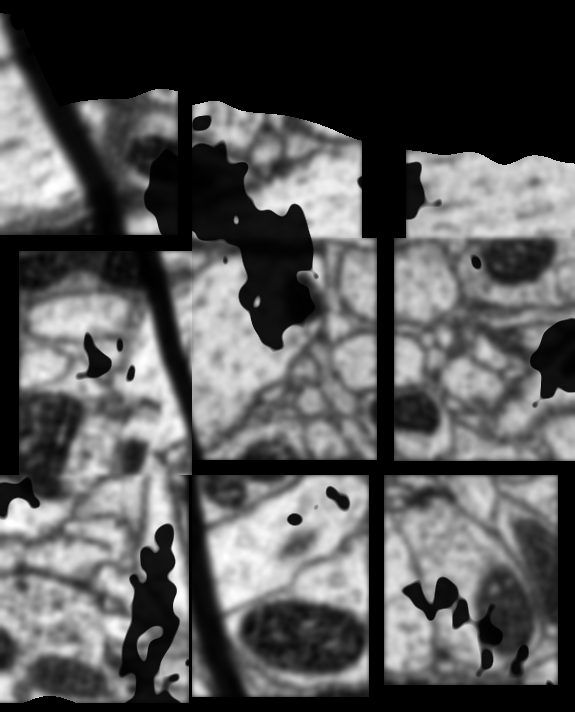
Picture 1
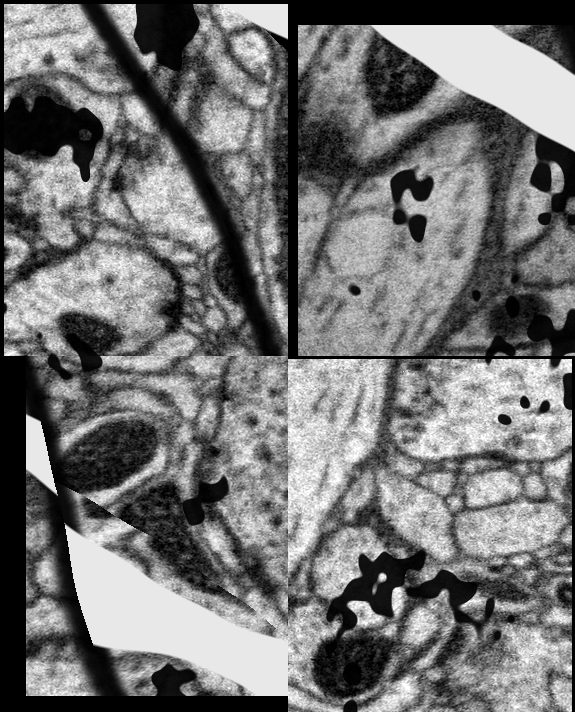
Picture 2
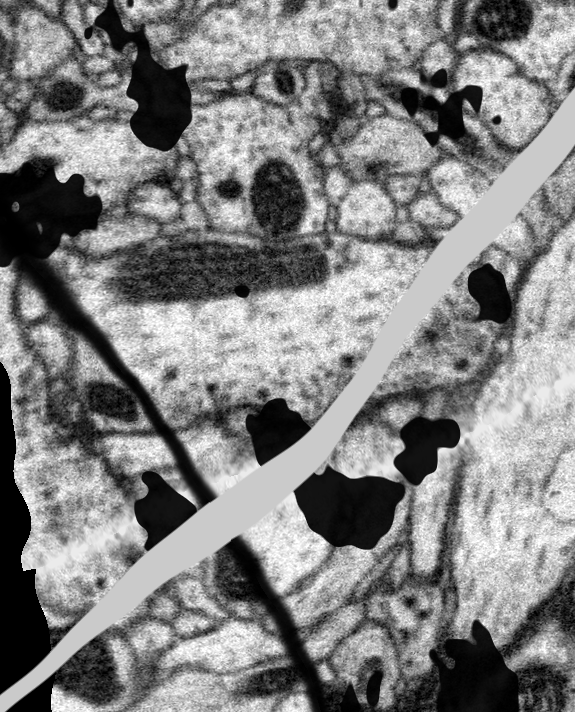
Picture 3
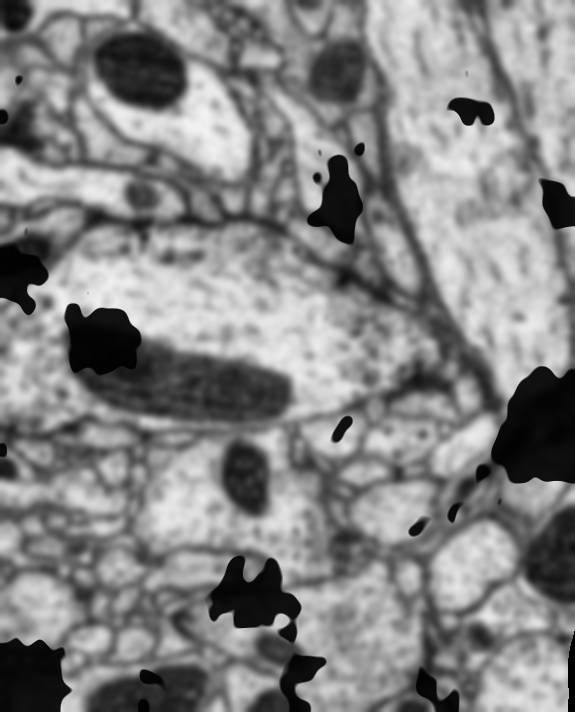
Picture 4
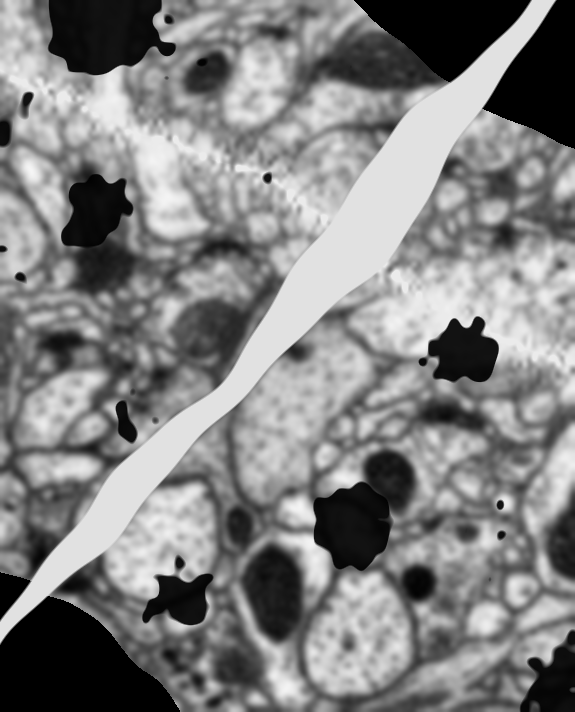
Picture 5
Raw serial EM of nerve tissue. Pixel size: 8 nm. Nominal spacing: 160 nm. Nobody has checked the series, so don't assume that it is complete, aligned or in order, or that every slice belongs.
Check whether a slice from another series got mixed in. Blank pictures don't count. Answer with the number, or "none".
5

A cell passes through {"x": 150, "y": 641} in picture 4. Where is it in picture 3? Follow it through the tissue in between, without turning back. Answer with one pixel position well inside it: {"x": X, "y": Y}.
{"x": 143, "y": 3}

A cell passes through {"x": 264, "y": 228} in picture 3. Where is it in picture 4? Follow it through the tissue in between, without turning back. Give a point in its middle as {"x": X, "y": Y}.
{"x": 229, "y": 492}

